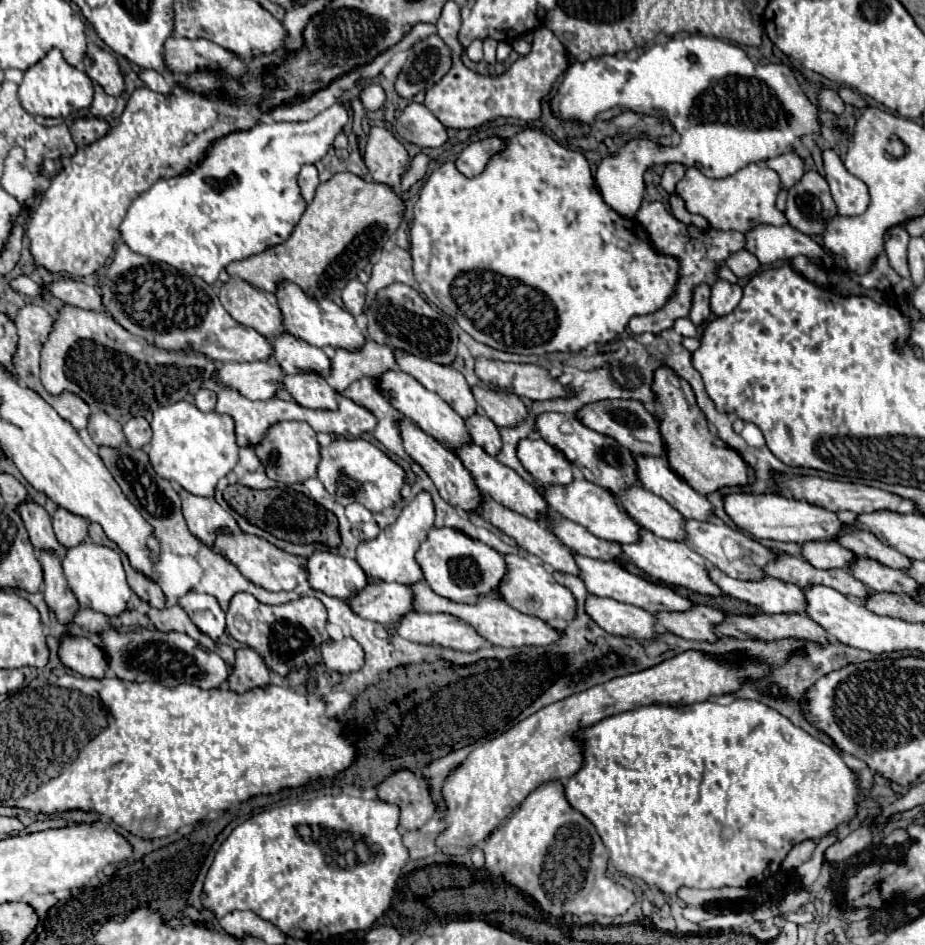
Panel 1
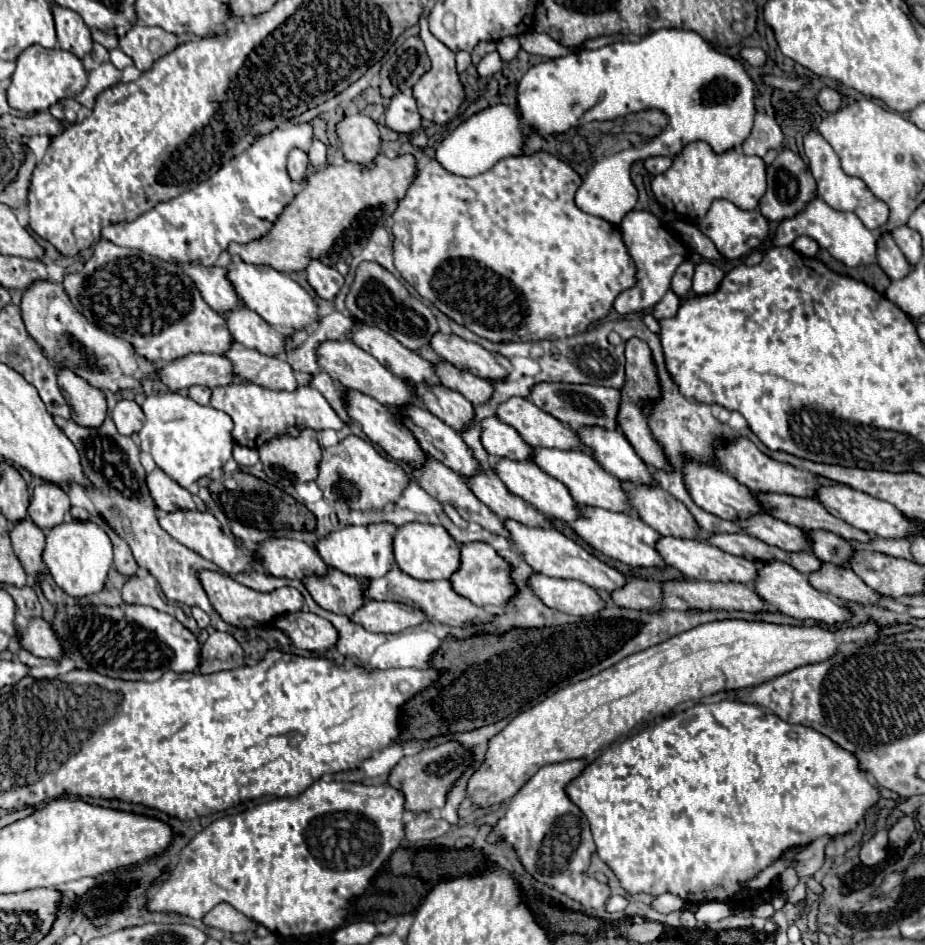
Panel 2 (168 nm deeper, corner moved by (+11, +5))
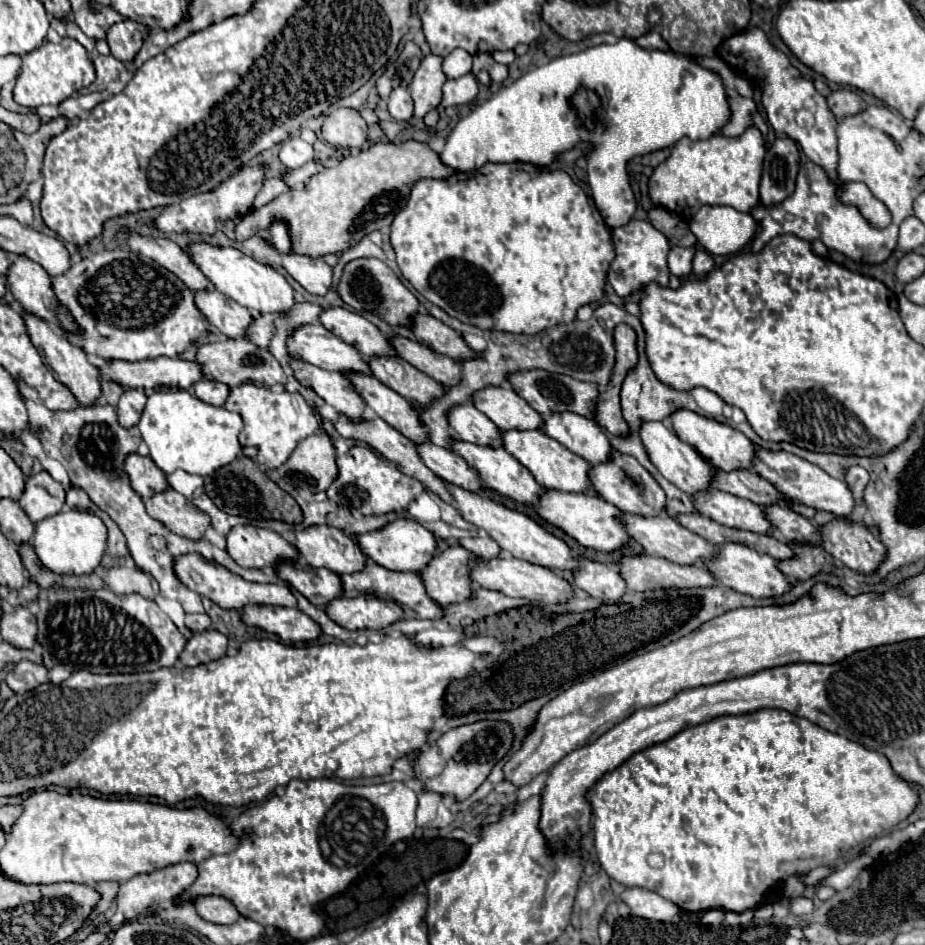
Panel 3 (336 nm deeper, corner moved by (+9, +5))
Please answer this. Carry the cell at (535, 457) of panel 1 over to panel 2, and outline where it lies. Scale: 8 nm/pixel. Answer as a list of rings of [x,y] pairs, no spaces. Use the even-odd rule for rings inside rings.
[[[496,417],[482,421],[482,445],[490,455],[496,457],[508,457],[514,461],[528,461],[528,459],[532,461],[532,457],[528,457],[528,449],[532,449],[532,445],[528,445],[520,437],[520,433],[516,433],[516,429],[504,425]]]

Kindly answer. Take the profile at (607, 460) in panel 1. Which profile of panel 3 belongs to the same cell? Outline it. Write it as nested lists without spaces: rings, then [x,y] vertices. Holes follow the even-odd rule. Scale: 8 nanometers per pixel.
[[[488,385],[472,393],[472,405],[498,429],[540,429],[542,417],[510,385]]]

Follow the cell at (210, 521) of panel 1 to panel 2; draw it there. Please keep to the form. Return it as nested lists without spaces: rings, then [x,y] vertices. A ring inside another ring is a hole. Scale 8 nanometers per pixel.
[[[156,467],[152,473],[148,473],[146,483],[158,509],[164,509],[166,513],[172,513],[172,509],[198,509],[194,495],[172,481],[162,469]]]

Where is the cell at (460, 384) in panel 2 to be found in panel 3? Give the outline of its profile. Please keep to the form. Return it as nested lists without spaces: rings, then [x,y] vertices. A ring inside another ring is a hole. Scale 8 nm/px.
[[[390,337],[388,339],[390,345],[394,345],[396,353],[406,359],[412,367],[416,367],[418,371],[426,373],[428,377],[432,377],[438,383],[444,385],[456,385],[460,379],[460,365],[440,353],[434,353],[430,347],[418,343],[418,341],[410,341],[406,337]]]

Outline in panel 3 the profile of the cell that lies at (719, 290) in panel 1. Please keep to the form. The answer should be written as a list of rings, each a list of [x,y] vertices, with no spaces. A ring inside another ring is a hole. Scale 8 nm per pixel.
[[[698,249],[694,253],[694,259],[692,259],[692,271],[696,277],[704,277],[706,273],[710,273],[714,269],[714,259],[710,253],[706,253],[704,249]]]

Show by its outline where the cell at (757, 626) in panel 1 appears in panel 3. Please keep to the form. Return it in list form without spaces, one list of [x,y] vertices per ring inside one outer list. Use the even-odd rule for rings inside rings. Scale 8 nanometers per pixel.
[[[636,555],[620,557],[616,563],[618,573],[632,591],[648,591],[660,587],[710,587],[714,577],[698,565],[678,565],[664,557]]]

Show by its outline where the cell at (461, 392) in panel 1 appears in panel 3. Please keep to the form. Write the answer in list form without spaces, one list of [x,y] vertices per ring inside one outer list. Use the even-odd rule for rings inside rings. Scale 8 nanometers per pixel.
[[[324,307],[322,317],[318,317],[320,323],[334,333],[338,339],[346,341],[348,345],[356,347],[362,357],[374,357],[374,355],[394,355],[394,349],[390,349],[390,343],[386,335],[378,331],[376,325],[372,325],[362,315],[344,309],[344,307]]]

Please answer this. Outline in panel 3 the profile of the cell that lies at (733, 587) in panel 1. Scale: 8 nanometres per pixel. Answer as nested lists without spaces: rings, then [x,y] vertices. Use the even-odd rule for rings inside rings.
[[[620,511],[620,523],[624,525],[626,533],[638,543],[644,547],[644,551],[648,555],[656,555],[656,557],[666,557],[674,563],[680,563],[680,565],[696,565],[708,557],[714,555],[714,545],[708,543],[706,539],[698,537],[696,533],[688,531],[686,527],[682,527],[678,521],[674,521],[672,517],[668,515],[654,515],[654,517],[642,517],[642,515],[636,515],[636,513],[626,513],[626,511]]]

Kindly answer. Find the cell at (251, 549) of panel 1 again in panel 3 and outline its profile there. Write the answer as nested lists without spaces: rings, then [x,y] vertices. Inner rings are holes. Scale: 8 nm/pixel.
[[[172,489],[152,495],[144,501],[144,505],[150,517],[162,521],[168,529],[188,539],[202,539],[204,529],[210,525],[210,519],[204,511]]]

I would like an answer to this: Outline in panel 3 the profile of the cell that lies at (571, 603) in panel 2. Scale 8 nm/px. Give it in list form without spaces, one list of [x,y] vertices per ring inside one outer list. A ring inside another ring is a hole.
[[[496,557],[496,559],[476,559],[476,565],[470,571],[470,581],[492,591],[500,591],[508,597],[522,597],[538,605],[548,605],[548,603],[566,603],[572,597],[570,585],[554,575],[550,569],[542,565],[534,565],[516,557]]]

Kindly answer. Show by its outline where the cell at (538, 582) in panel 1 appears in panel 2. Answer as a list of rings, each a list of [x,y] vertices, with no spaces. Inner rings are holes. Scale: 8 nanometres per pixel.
[[[468,543],[462,545],[462,567],[450,577],[456,593],[464,595],[476,605],[496,605],[506,607],[506,601],[518,595],[518,587],[512,579],[512,565],[498,555],[498,551],[488,543]]]

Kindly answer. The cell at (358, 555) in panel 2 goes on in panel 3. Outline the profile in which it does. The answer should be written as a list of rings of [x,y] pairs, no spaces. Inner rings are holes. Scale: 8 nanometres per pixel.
[[[312,525],[302,531],[294,531],[302,561],[312,567],[326,567],[338,575],[364,569],[366,555],[360,551],[354,537],[344,535],[330,525]]]

